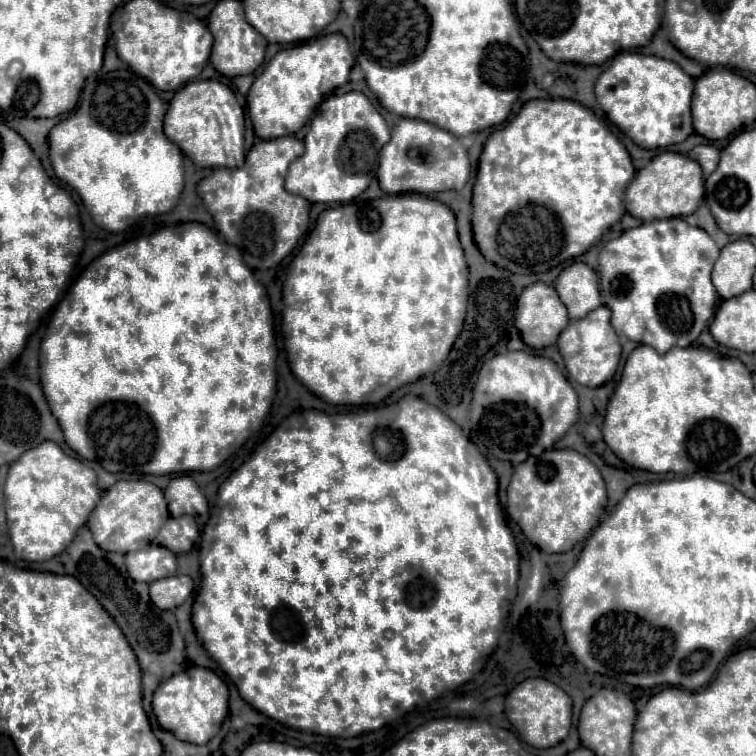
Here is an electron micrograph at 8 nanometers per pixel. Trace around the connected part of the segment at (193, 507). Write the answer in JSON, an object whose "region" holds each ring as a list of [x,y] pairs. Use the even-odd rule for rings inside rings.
{"region":[[[188,475],[174,477],[164,489],[164,497],[172,517],[202,515],[208,511],[206,497],[200,493],[198,485]]]}

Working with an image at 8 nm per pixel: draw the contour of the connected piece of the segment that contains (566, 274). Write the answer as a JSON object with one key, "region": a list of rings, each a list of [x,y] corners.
{"region":[[[572,263],[556,279],[556,291],[572,319],[586,317],[602,305],[598,277],[586,263]]]}

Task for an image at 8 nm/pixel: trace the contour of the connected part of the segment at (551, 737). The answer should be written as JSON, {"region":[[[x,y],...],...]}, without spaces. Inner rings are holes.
{"region":[[[542,677],[526,679],[507,694],[505,713],[524,743],[538,749],[546,749],[546,747],[558,745],[568,737],[570,717],[572,717],[572,699],[568,697],[568,693],[564,693],[556,683],[548,679],[542,679]]]}

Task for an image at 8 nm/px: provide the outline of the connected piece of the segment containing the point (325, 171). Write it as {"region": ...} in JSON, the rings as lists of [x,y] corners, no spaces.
{"region":[[[350,91],[344,95],[330,95],[322,101],[318,107],[310,131],[304,137],[306,151],[292,161],[288,167],[288,177],[286,177],[286,189],[290,193],[296,193],[310,203],[350,203],[356,199],[360,193],[364,193],[370,185],[370,181],[376,177],[376,165],[378,165],[378,153],[388,143],[390,137],[390,127],[384,121],[384,117],[374,109],[370,99],[360,93],[360,91]]]}

